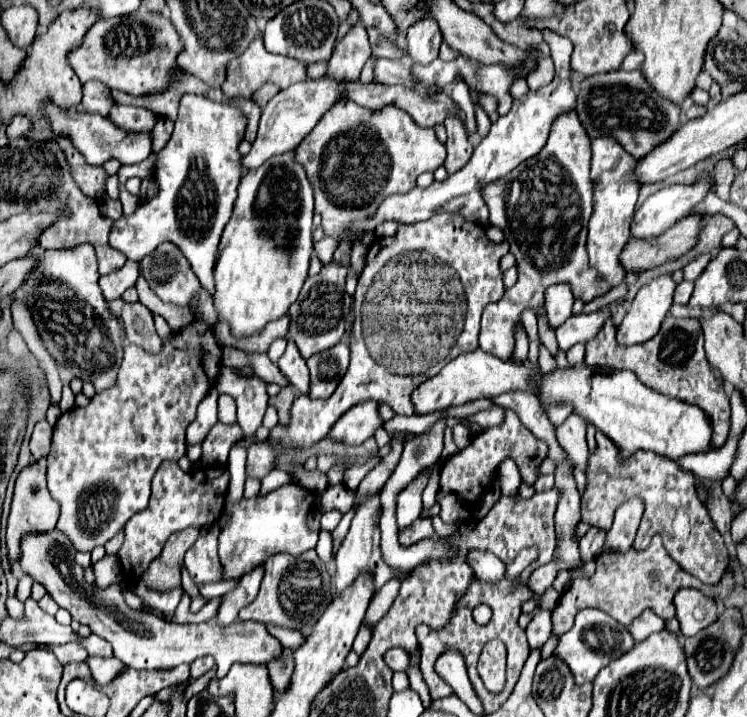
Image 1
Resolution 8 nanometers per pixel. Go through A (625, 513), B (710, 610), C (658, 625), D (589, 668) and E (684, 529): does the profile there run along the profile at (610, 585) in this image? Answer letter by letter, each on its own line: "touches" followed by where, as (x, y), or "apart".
A: touches (618, 550)
B: touches (695, 589)
C: touches (649, 609)
D: touches (599, 609)
E: touches (679, 563)

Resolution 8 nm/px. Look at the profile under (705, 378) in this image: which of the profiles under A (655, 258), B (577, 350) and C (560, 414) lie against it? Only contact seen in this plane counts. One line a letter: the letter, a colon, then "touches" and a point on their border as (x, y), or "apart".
A: apart
B: touches (584, 353)
C: apart

